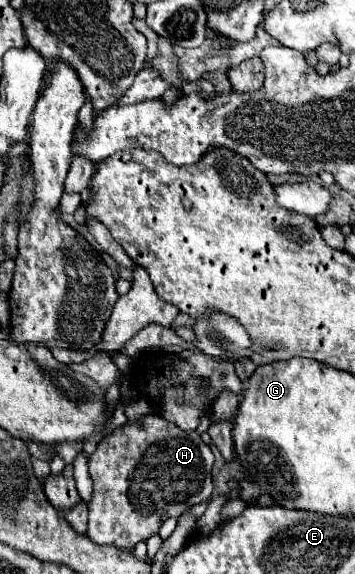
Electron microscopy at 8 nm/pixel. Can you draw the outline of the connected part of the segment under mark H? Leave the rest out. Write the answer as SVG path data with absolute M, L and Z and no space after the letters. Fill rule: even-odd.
M145 415L139 421L127 421L119 425L107 439L103 439L97 451L89 457L89 475L93 479L93 497L87 503L89 523L87 537L97 545L113 545L117 549L135 549L139 541L147 541L159 531L163 517L179 517L183 511L195 507L201 501L211 499L211 467L215 463L211 447L201 439L197 431L183 431L175 423L165 421L159 415Z

